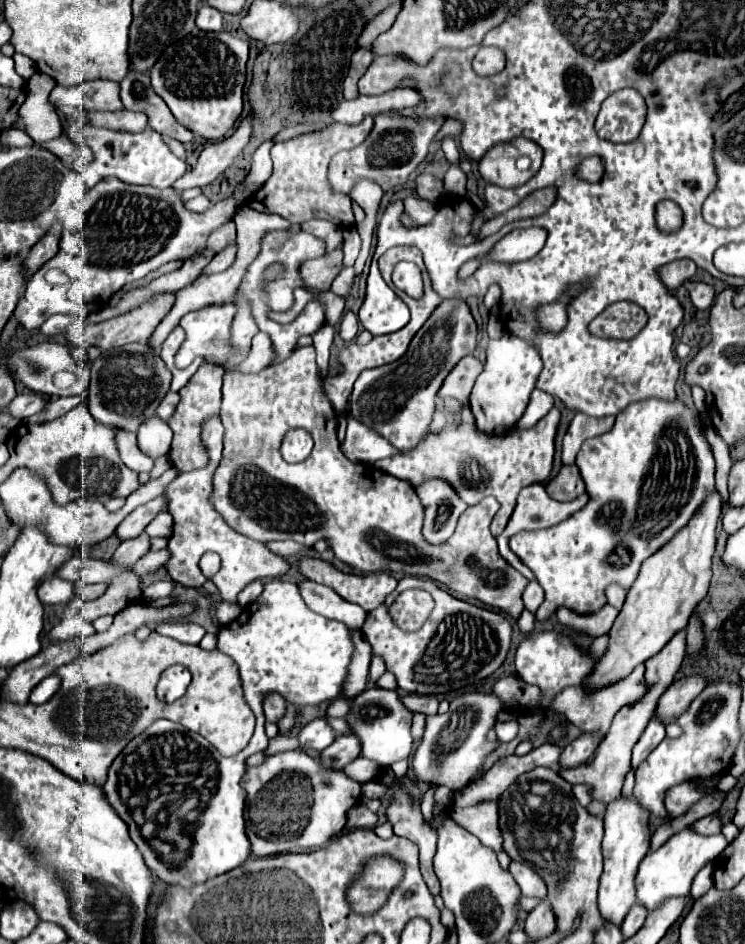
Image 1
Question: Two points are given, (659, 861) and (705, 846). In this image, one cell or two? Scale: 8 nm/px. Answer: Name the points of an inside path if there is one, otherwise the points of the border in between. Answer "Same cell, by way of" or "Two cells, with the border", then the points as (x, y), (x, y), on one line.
Same cell, by way of (686, 867)

